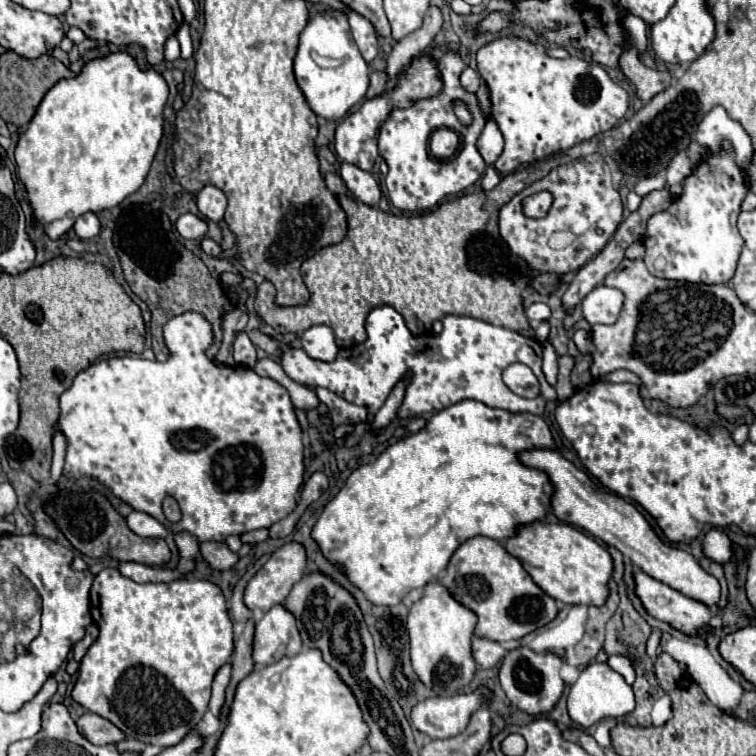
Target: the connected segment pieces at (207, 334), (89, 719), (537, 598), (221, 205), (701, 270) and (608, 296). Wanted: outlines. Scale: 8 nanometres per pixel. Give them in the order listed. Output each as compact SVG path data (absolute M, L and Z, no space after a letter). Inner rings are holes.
M183 313L179 317L173 317L169 323L165 324L163 331L167 331L167 340L171 340L171 357L165 363L159 363L151 349L144 350L138 357L128 354L121 357L109 357L103 361L97 361L89 369L81 371L75 377L73 385L61 395L61 415L59 415L57 427L67 435L67 455L65 455L63 473L69 477L79 477L83 473L91 475L91 477L99 479L101 483L105 483L113 491L113 495L117 495L119 499L129 503L135 511L149 513L151 517L155 517L159 523L163 523L173 533L189 531L199 541L225 541L227 535L243 535L247 531L271 527L273 523L287 517L295 509L295 503L297 503L295 495L303 483L303 451L305 451L303 449L303 433L301 433L299 421L295 417L295 409L293 409L289 395L287 395L287 401L283 399L283 403L287 405L287 409L291 413L291 417L289 417L291 425L287 425L287 419L283 413L285 407L281 409L281 395L285 395L287 389L269 377L259 377L251 369L217 365L211 359L207 359L205 349L208 349L213 342L213 331L211 331L211 323L205 317L201 317L199 313ZM165 495L175 497L175 501L179 503L181 515L183 515L179 523L171 523L163 517L161 503L163 503Z
M85 713L83 717L79 717L77 727L79 727L79 733L95 745L119 743L125 739L125 735L123 735L123 731L119 731L119 727L115 727L109 719L103 719L95 713Z
M477 535L467 539L453 553L441 583L461 605L477 613L479 623L475 633L499 643L521 639L527 633L545 627L559 613L557 601L551 599L539 585L535 585L519 559L515 559L499 541L489 537Z
M205 187L197 193L197 207L205 219L221 221L227 209L227 195L219 187Z
M723 139L719 151L705 155L693 173L683 179L683 193L665 211L649 219L643 239L647 249L645 265L651 275L705 285L729 283L743 247L737 217L747 189L745 171L735 163L735 149L729 139Z
M597 285L581 303L585 319L595 325L595 323L615 323L619 317L619 311L623 309L623 293L619 289L607 287L607 285Z

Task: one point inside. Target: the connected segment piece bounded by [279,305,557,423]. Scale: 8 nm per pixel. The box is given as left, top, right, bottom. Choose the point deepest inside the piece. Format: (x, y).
(465, 361)

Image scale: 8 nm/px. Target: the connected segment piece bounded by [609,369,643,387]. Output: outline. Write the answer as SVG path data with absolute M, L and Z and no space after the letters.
M619 369L619 371L609 373L609 381L613 381L613 383L633 383L633 385L639 385L639 387L643 385L641 379L635 373L625 371L625 369Z

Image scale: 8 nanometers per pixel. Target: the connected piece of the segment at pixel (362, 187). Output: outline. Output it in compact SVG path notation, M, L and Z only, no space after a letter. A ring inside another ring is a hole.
M343 163L341 165L341 177L343 177L347 189L353 193L353 197L357 201L371 205L371 207L379 205L381 189L379 189L379 183L375 181L375 177L369 171L363 171L355 165Z

